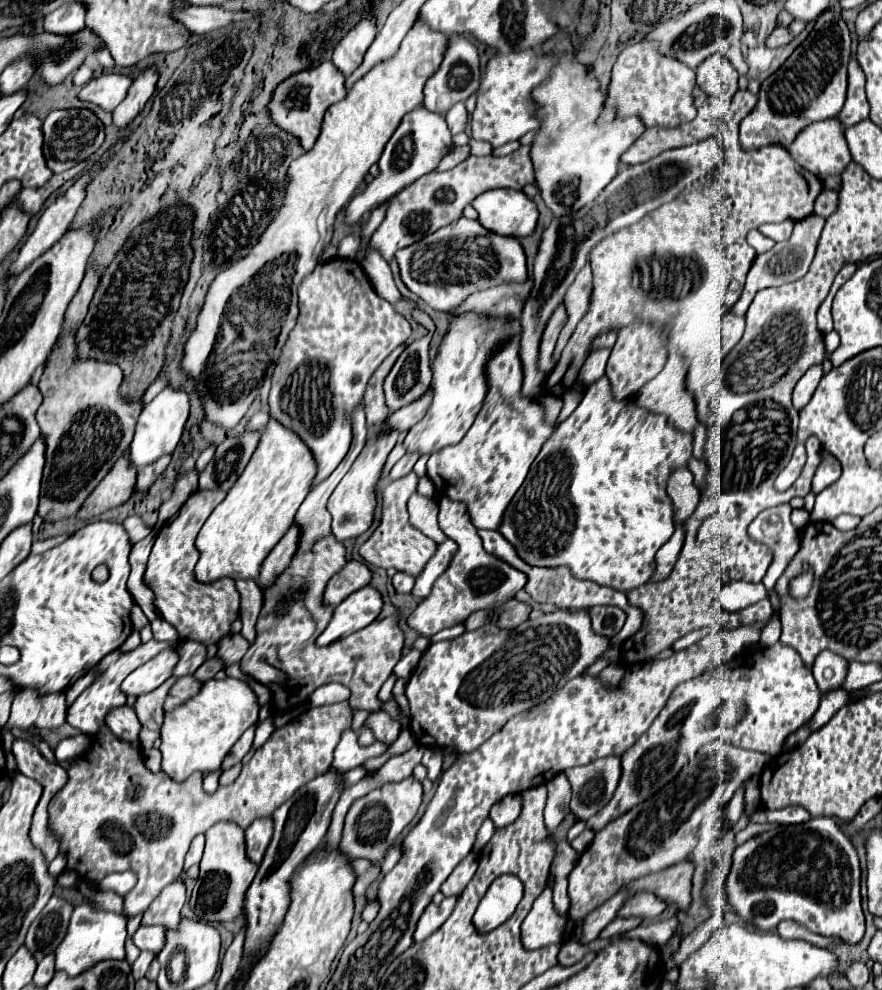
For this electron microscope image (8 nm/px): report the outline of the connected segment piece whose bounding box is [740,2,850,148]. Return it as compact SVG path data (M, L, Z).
M834 2L814 24L812 34L794 54L760 84L758 106L740 124L740 142L746 148L762 148L766 144L790 146L806 126L830 116L838 116L846 100L846 66L850 58L850 32Z

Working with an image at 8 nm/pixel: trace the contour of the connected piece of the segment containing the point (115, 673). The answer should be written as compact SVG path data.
M150 640L148 644L140 644L140 646L138 646L136 650L132 650L132 652L122 654L122 652L114 650L112 654L108 654L106 658L102 658L102 662L98 664L98 670L102 670L100 678L98 678L88 690L84 690L84 692L76 698L76 702L68 708L68 718L66 718L66 722L68 722L70 726L78 728L78 730L80 730L82 734L86 734L86 736L96 736L96 734L100 732L100 728L104 726L104 716L106 716L110 710L114 710L114 708L118 708L118 706L122 706L122 704L126 702L126 694L122 694L122 690L120 690L120 684L124 682L124 678L126 678L134 668L138 668L142 662L150 660L154 654L158 654L158 650L164 650L164 648L176 648L176 644L166 644L166 642Z

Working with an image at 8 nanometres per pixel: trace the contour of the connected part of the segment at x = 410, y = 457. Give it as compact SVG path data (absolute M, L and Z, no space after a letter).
M404 454L404 456L394 464L394 468L390 470L390 474L388 474L390 480L398 480L398 478L410 474L418 458L420 458L420 454Z

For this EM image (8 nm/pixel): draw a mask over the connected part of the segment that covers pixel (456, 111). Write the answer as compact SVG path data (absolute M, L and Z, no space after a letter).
M456 104L448 114L446 114L446 124L450 128L452 134L458 134L466 128L466 122L468 122L468 112L464 108L464 104Z

